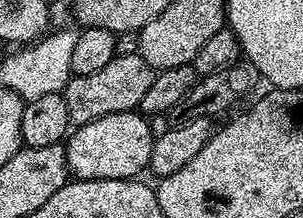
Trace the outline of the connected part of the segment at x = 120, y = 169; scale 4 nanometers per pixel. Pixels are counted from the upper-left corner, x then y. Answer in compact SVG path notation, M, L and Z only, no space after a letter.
M133 111L131 113L115 113L114 115L102 115L98 119L94 119L85 125L77 125L71 130L70 136L67 138L64 145L64 154L68 160L68 172L73 178L82 181L97 181L98 179L122 179L123 181L130 181L141 176L140 172L145 172L150 163L150 151L152 150L152 142L154 138L150 127L148 126L148 117L141 115L139 112Z

